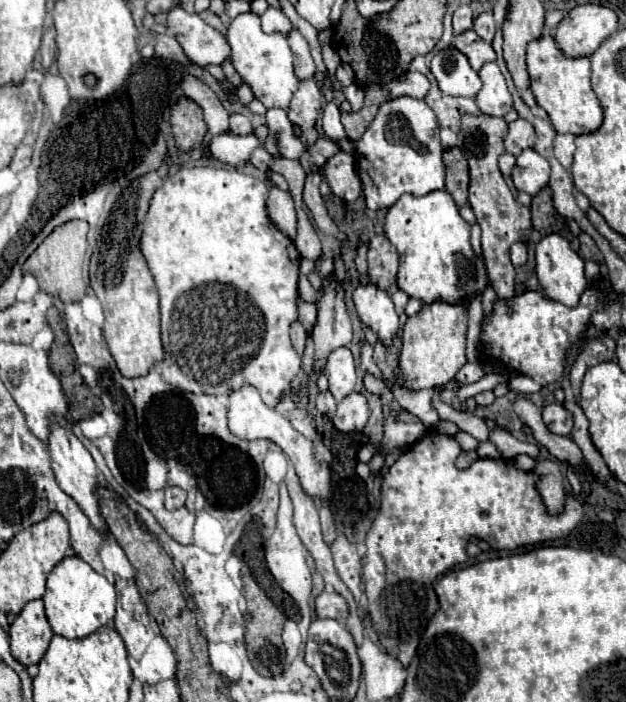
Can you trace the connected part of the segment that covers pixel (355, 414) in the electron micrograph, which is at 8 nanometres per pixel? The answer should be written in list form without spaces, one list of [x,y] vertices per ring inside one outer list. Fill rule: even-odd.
[[[351,393],[337,403],[337,411],[331,421],[339,431],[351,433],[351,431],[361,431],[367,419],[369,419],[369,407],[365,395]]]

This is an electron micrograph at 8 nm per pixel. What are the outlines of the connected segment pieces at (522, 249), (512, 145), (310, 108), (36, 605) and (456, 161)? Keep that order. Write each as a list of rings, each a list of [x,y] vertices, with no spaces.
[[[515,243],[511,247],[511,261],[513,265],[523,265],[527,261],[527,247],[523,243]]]
[[[517,119],[509,123],[509,131],[505,135],[505,151],[511,155],[519,155],[523,149],[533,147],[535,143],[535,131],[533,125],[525,119]]]
[[[315,79],[303,81],[293,95],[291,107],[289,107],[289,121],[301,129],[301,143],[303,145],[313,145],[319,139],[319,129],[317,129],[317,117],[321,111],[323,95],[315,83]]]
[[[41,599],[29,601],[11,625],[11,631],[9,631],[11,653],[25,667],[37,665],[45,655],[51,643],[51,637],[53,637],[53,631],[47,623],[43,601]]]
[[[451,149],[443,153],[443,161],[447,167],[445,187],[453,195],[455,203],[461,207],[467,203],[467,189],[469,189],[469,165],[467,159],[459,149]]]

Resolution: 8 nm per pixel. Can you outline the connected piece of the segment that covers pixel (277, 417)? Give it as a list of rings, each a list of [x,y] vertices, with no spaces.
[[[245,385],[233,393],[229,393],[229,407],[227,407],[227,421],[229,421],[229,429],[231,433],[235,433],[235,437],[239,439],[269,439],[273,443],[277,443],[283,453],[293,461],[293,467],[299,475],[299,481],[303,485],[303,489],[313,495],[313,497],[323,497],[327,499],[329,495],[329,469],[327,465],[317,465],[313,459],[313,445],[309,439],[305,439],[299,431],[295,431],[289,423],[289,419],[285,419],[281,413],[277,413],[275,409],[267,407],[261,397],[259,391],[251,385]]]

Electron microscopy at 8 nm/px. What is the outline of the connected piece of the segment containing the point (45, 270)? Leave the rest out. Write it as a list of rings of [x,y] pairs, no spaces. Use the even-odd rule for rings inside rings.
[[[69,221],[57,227],[25,261],[23,273],[31,273],[39,281],[39,289],[51,297],[61,299],[63,303],[77,303],[83,299],[83,277],[81,265],[87,253],[87,223]]]

